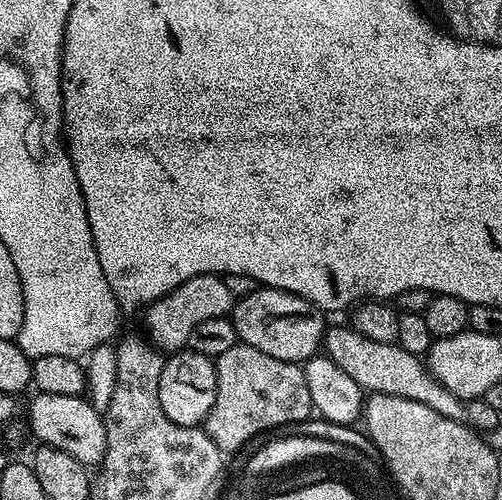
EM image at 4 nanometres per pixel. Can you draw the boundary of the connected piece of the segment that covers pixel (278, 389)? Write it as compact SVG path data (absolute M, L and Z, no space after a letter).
M239 342L216 360L214 368L216 401L208 413L204 430L224 453L240 450L261 431L268 433L273 427L311 418L314 406L299 364L268 357L268 353L260 353L260 349Z

